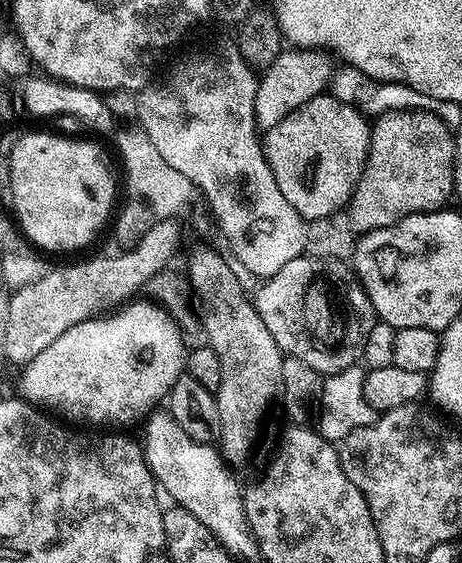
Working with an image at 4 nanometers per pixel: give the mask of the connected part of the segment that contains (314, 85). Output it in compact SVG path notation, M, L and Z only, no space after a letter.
M287 48L260 75L255 96L258 129L265 131L293 112L299 105L322 95L330 87L335 67L328 51L315 48Z

